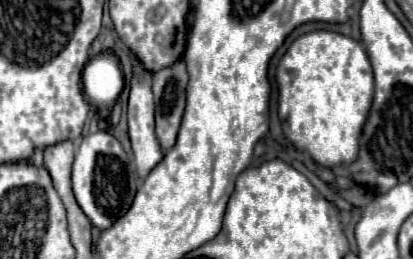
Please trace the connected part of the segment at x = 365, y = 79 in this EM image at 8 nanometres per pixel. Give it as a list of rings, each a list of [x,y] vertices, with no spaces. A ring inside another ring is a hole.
[[[326,29],[300,35],[278,61],[276,81],[284,135],[324,167],[354,161],[358,135],[374,95],[372,67],[362,43]]]

